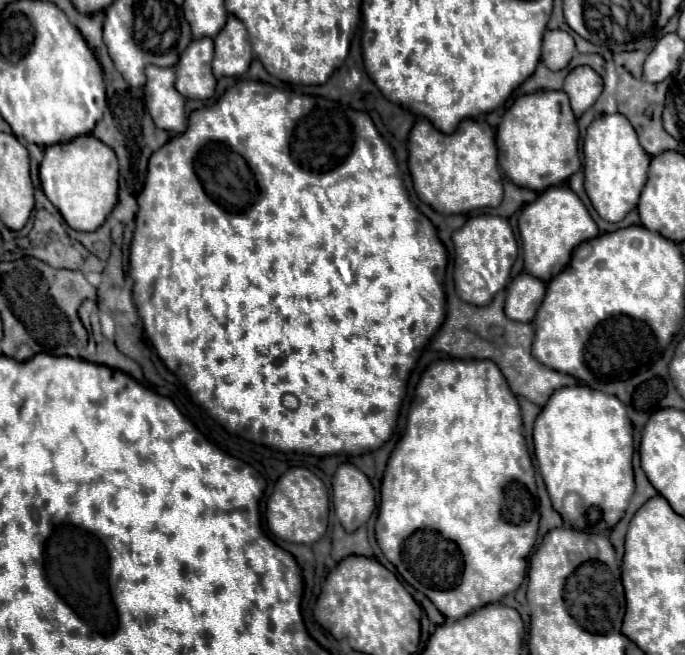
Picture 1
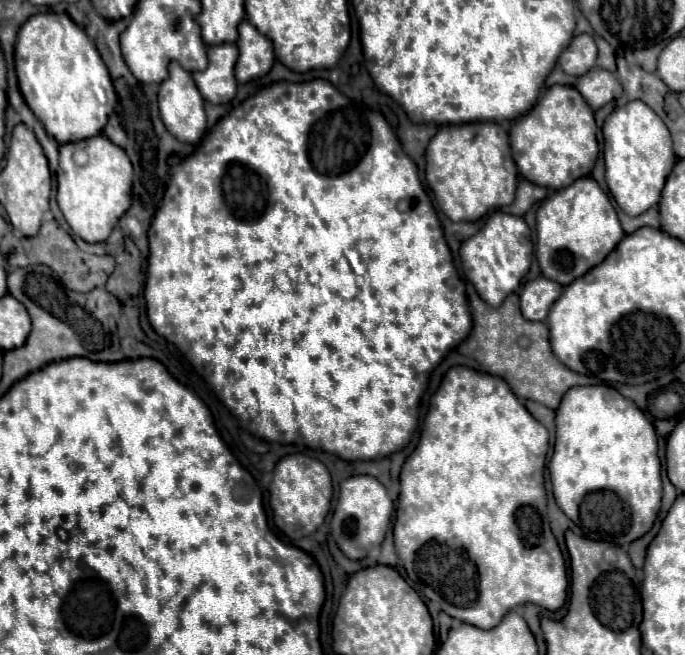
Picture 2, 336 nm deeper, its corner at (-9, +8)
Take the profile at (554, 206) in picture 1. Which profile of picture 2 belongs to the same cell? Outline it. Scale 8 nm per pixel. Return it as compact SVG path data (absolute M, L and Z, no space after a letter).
M585 176L571 186L557 190L537 210L537 260L541 272L549 280L557 280L561 286L581 278L589 268L601 264L605 256L625 236L617 212L609 196L601 186Z

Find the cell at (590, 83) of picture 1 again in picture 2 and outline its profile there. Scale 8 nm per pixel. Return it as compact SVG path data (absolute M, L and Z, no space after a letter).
M603 68L589 70L585 76L579 78L575 88L581 92L585 102L593 110L599 110L607 102L611 102L611 100L615 100L615 98L619 98L623 94L623 88L617 82L617 78L611 72L603 70Z

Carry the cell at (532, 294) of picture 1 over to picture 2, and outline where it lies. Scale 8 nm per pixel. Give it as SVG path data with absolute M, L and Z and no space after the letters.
M539 276L521 290L521 312L527 320L545 320L551 304L561 296L563 286L555 280Z

